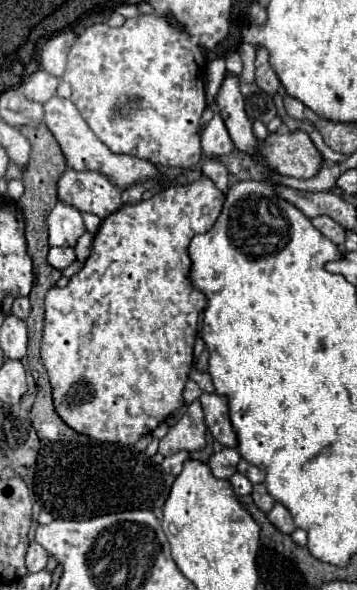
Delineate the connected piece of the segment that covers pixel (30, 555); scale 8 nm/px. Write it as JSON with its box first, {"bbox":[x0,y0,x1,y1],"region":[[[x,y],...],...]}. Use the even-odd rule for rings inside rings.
{"bbox":[25,541,49,573],"region":[[[31,541],[29,543],[29,549],[27,549],[27,557],[25,557],[29,573],[35,573],[35,571],[45,569],[47,567],[47,557],[49,555],[45,553],[45,549],[37,541]]]}

